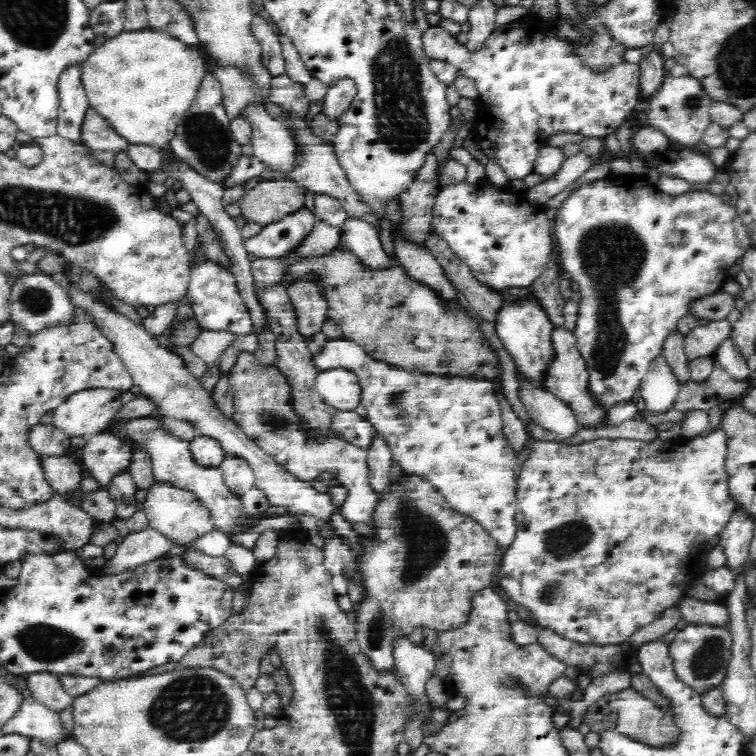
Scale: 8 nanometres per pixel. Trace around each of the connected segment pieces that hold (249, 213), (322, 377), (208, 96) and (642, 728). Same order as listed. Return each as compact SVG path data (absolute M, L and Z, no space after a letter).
M290 179L261 180L239 200L241 216L264 227L305 207L305 189Z
M344 368L320 371L315 384L315 391L322 397L323 403L336 410L354 411L363 399L356 374Z
M206 73L198 87L194 102L184 113L183 120L176 127L168 146L175 156L188 163L206 180L222 185L243 155L242 144L236 140L229 124L230 119L223 105L221 84L213 73Z
M632 687L620 692L605 694L581 715L583 722L590 731L602 734L604 731L614 731L638 743L652 747L666 747L676 741L677 727L673 724L672 716L667 710L662 710L655 701L645 697Z

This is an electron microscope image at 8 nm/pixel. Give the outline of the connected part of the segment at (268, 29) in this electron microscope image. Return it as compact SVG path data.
M256 14L250 23L250 31L260 47L260 63L264 67L264 71L273 77L284 74L281 42L279 35L273 31L272 24L268 23L261 14Z

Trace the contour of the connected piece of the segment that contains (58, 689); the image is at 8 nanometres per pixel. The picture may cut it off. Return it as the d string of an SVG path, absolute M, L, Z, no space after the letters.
M36 672L26 676L31 689L31 697L56 713L73 704L73 696L70 696L60 682L59 675L51 672Z

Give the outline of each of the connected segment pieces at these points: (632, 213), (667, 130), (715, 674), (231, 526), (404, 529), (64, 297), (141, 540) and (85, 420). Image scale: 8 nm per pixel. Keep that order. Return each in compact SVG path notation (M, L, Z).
M610 172L602 180L593 180L585 177L584 184L578 184L570 189L568 196L560 202L557 214L553 219L553 237L555 257L563 276L579 284L579 292L582 295L578 304L578 317L573 335L577 340L577 347L585 360L589 373L589 388L591 393L610 409L619 403L629 402L636 390L639 389L643 377L648 373L651 364L662 355L664 341L673 332L678 331L676 324L682 316L690 314L690 304L719 292L720 286L729 278L728 268L731 268L751 246L750 234L743 220L738 216L735 206L722 201L720 195L714 195L704 188L692 189L683 187L678 196L670 196L660 192L654 185L647 182L644 176L620 176Z
M666 74L660 88L650 97L650 108L646 114L645 126L662 132L674 145L681 148L698 149L704 129L711 123L709 108L713 103L702 88L698 79L686 76L672 76Z
M688 624L668 644L676 676L700 694L704 694L708 688L719 686L727 673L732 643L726 625Z
M154 416L135 418L121 425L116 425L112 434L122 436L124 440L130 440L135 446L145 446L152 463L152 472L155 480L166 480L176 488L182 488L194 493L194 496L209 511L209 517L216 530L225 535L232 536L236 528L244 528L244 518L250 519L250 516L244 513L241 500L235 494L229 491L225 485L220 467L206 468L194 463L190 454L189 443L168 435L160 427L160 419Z
M402 473L398 480L392 479L389 488L392 492L379 499L379 507L376 508L373 538L362 536L364 552L357 558L357 565L367 595L352 609L356 612L354 625L357 643L378 675L387 675L387 672L394 670L394 634L410 635L416 627L423 625L436 631L460 625L468 616L472 592L489 586L500 559L500 548L484 528L470 516L452 508L430 483Z
M24 274L17 278L11 286L11 322L20 328L25 328L31 335L52 324L60 324L70 317L74 305L68 292L55 280L46 274Z
M149 526L140 532L128 534L99 572L120 573L125 569L136 568L162 557L174 545L175 542L169 536Z
M86 388L75 392L52 411L51 423L69 438L100 433L123 407L122 392L110 388Z

